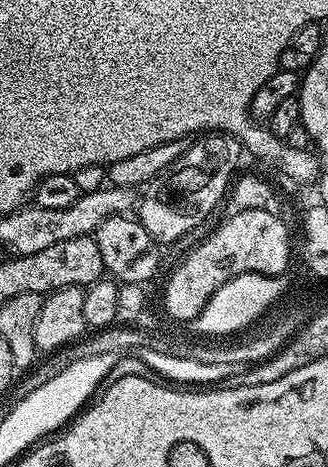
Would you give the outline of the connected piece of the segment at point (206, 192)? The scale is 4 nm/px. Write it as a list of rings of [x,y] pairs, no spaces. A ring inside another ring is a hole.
[[[203,134],[196,140],[199,140],[196,144],[188,143],[185,154],[181,154],[173,166],[161,170],[157,178],[142,185],[137,200],[137,219],[149,230],[156,245],[171,244],[189,235],[218,206],[219,199],[228,195],[229,185],[236,175],[241,145],[234,136]]]

